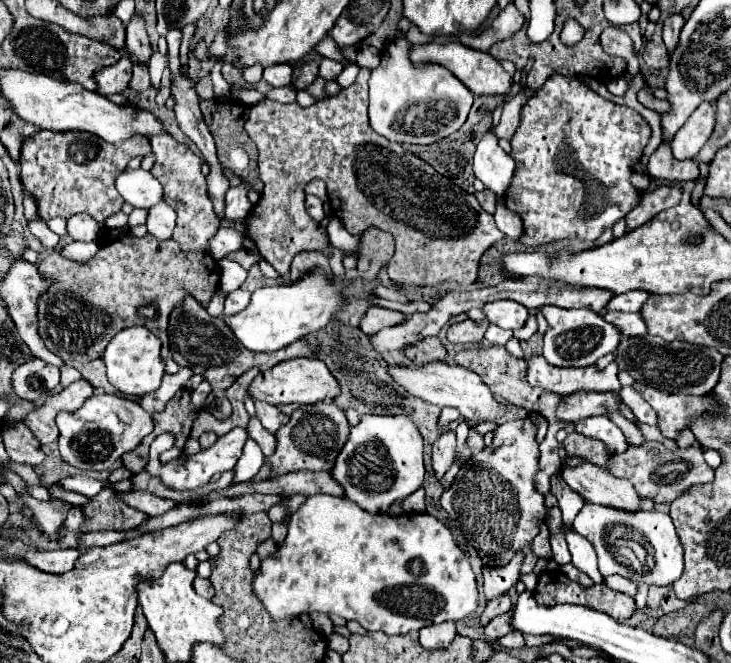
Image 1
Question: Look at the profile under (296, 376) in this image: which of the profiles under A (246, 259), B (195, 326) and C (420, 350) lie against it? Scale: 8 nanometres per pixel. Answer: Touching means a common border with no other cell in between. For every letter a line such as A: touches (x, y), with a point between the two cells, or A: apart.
A: apart
B: touches (287, 359)
C: apart

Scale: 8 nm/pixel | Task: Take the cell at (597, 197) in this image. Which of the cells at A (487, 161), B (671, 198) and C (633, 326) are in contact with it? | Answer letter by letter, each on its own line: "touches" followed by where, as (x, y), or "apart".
A: touches (513, 173)
B: touches (636, 206)
C: apart

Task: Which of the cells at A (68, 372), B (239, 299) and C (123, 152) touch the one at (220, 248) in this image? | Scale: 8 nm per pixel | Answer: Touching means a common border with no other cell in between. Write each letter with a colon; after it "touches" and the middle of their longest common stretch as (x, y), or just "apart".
A: apart
B: apart
C: apart

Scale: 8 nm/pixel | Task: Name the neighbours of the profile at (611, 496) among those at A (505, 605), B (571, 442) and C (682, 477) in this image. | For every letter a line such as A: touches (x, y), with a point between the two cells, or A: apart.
A: apart
B: touches (594, 463)
C: touches (626, 479)

